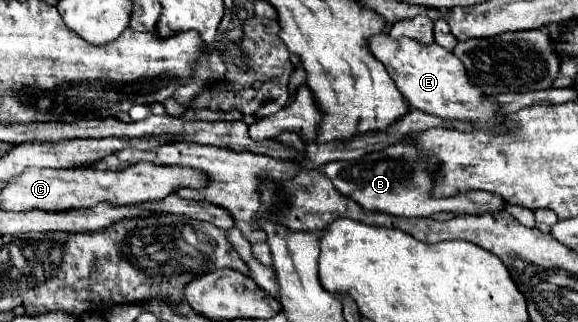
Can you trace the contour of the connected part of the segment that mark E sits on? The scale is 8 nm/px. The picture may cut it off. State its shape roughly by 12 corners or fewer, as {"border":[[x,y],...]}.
{"border":[[368,38],[414,108],[490,130],[496,106],[438,44]]}

